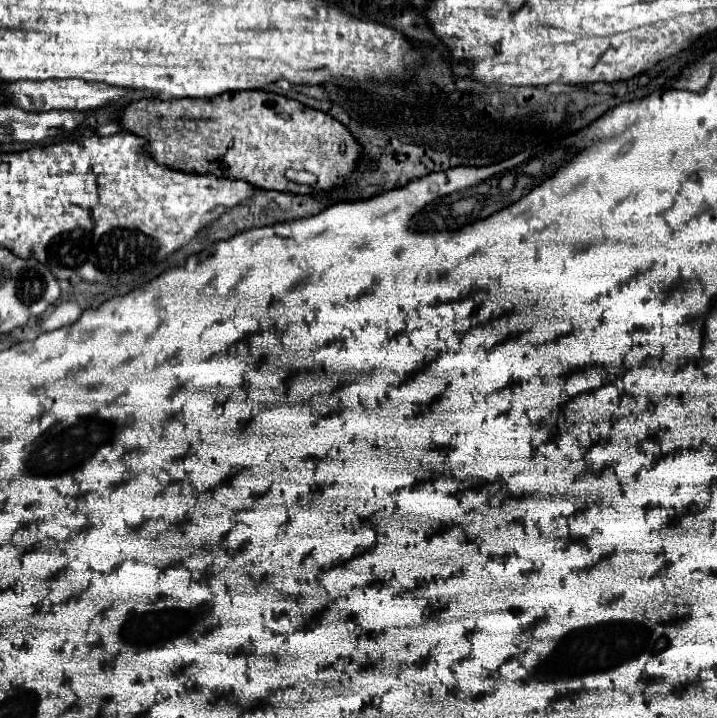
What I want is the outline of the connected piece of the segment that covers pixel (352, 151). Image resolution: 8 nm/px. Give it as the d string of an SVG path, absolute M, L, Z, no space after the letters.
M255 90L255 92L227 92L213 98L199 98L199 100L161 100L161 98L141 98L137 102L131 102L123 108L119 116L119 126L123 130L129 130L135 136L141 136L147 140L147 154L159 162L167 164L175 170L187 170L187 172L211 172L221 178L235 178L245 180L251 186L267 188L267 190L281 190L281 192L305 192L305 186L299 186L291 180L287 180L285 172L289 168L293 170L307 170L317 176L317 190L331 190L335 184L343 182L349 172L353 170L353 164L357 162L357 156L361 152L357 140L347 132L347 128L333 120L325 112L317 112L313 108L303 106L297 100Z

